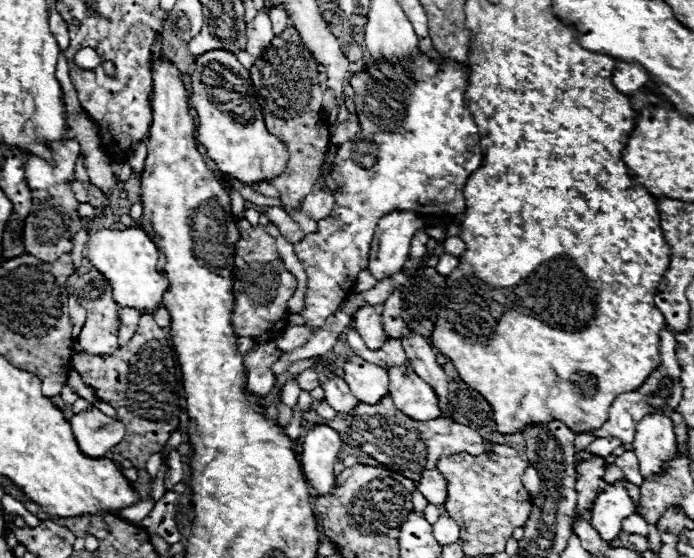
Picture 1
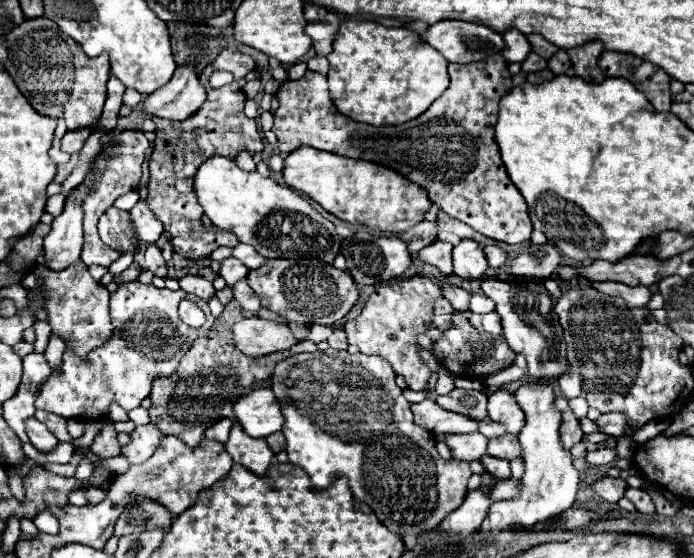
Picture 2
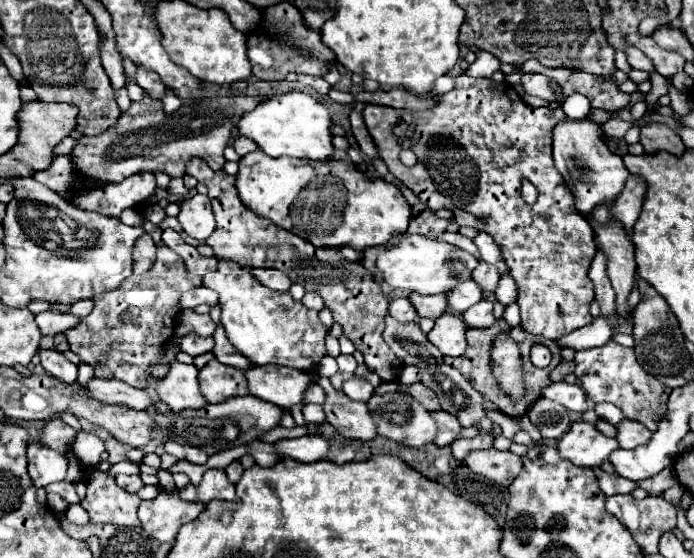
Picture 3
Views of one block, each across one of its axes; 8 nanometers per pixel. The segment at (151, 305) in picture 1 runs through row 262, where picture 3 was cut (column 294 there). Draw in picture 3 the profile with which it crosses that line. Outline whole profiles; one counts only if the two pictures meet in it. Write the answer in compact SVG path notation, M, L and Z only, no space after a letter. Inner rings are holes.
M302 92L276 94L264 104L256 106L256 110L246 112L238 124L238 132L254 140L272 158L294 156L320 162L328 162L334 156L330 128L332 128L332 118L328 114L328 108L320 104L316 98Z

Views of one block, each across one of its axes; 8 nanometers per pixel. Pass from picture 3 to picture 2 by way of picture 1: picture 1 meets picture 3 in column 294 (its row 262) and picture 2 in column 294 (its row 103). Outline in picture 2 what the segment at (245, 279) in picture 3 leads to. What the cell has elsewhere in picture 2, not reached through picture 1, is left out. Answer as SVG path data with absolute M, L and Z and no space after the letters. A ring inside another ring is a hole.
M328 348L328 350L316 350L312 354L294 354L286 360L282 360L278 366L276 366L276 372L272 376L272 392L276 394L276 400L278 404L282 406L282 416L284 416L284 436L286 436L286 452L288 452L288 460L290 464L294 466L300 466L306 470L306 474L310 476L310 482L314 488L318 490L324 490L328 488L334 480L338 480L340 476L346 476L350 480L350 490L354 494L354 508L360 508L362 504L368 504L374 514L378 516L378 520L394 534L398 536L406 536L406 534L412 534L412 536L420 536L424 532L432 532L440 520L444 520L444 516L448 516L448 512L456 510L466 494L466 486L468 486L468 478L472 476L472 470L468 466L468 462L458 462L458 460L444 460L440 458L438 450L436 450L436 442L434 442L434 436L420 428L416 422L414 422L414 416L412 416L412 410L410 410L410 402L404 398L402 390L396 386L394 382L394 370L390 368L390 364L386 360L382 360L380 356L366 356L366 354L350 354L350 352L340 352L340 350L334 350L334 348Z

